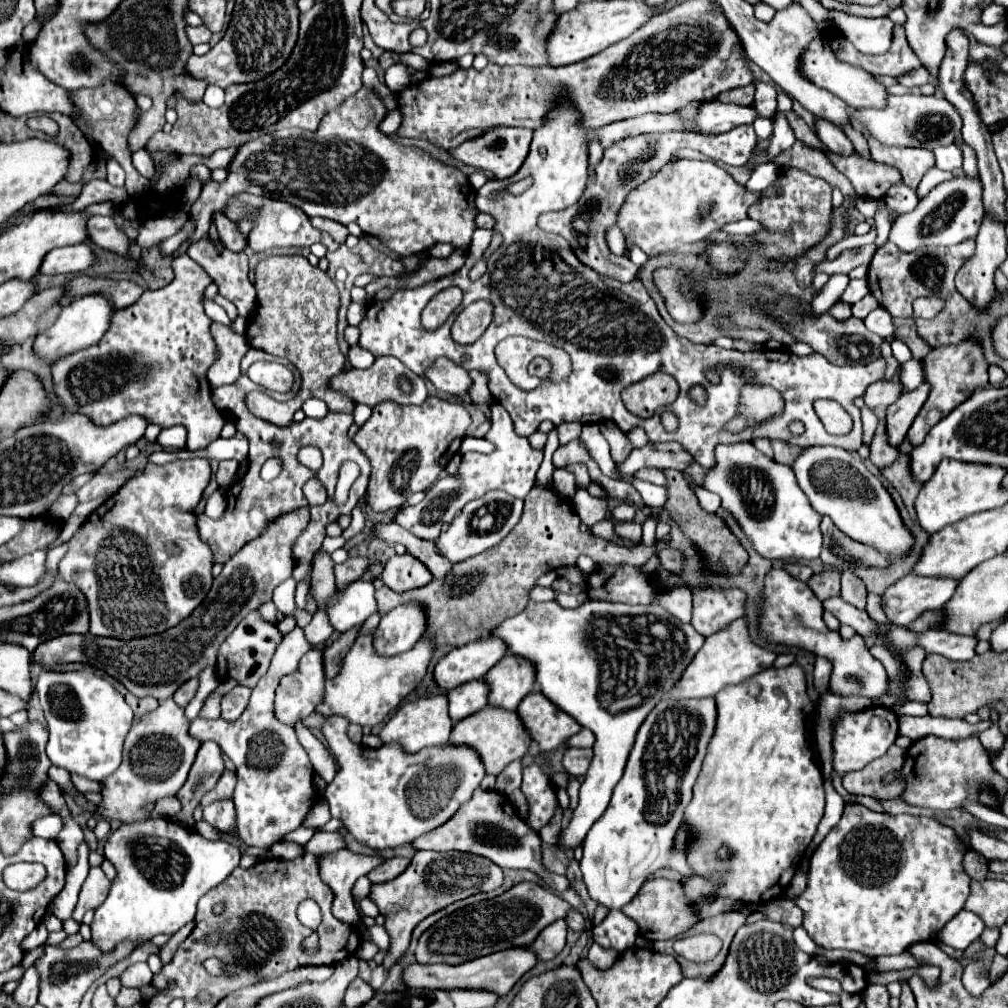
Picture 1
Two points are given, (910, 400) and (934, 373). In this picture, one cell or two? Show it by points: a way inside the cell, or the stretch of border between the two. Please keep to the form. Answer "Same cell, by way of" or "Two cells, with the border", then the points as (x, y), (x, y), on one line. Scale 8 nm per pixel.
Two cells, with the border (906, 438), (915, 417), (923, 408), (931, 390), (929, 383), (924, 382)

